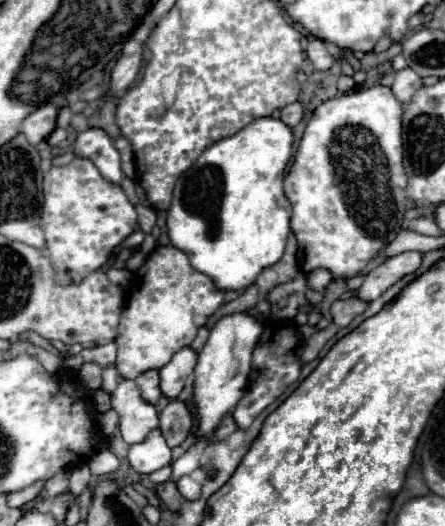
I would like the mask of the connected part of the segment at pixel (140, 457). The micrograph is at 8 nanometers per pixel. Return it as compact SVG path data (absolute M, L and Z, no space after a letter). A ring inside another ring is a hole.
M159 428L151 430L147 440L133 444L129 450L129 462L135 472L151 474L171 462L171 448Z

